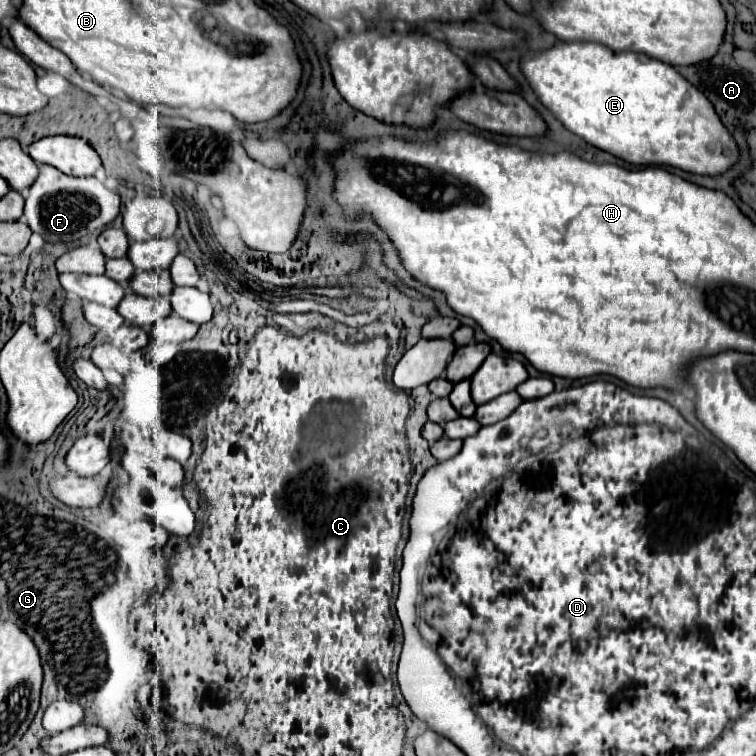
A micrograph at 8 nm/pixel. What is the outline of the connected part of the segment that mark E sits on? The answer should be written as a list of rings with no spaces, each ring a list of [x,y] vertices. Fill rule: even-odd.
[[[558,43],[542,53],[528,53],[522,59],[522,73],[530,81],[538,99],[590,145],[612,153],[632,165],[668,165],[694,175],[716,177],[728,171],[740,157],[738,143],[718,119],[714,105],[682,75],[658,59],[642,53],[614,53],[598,43]]]

